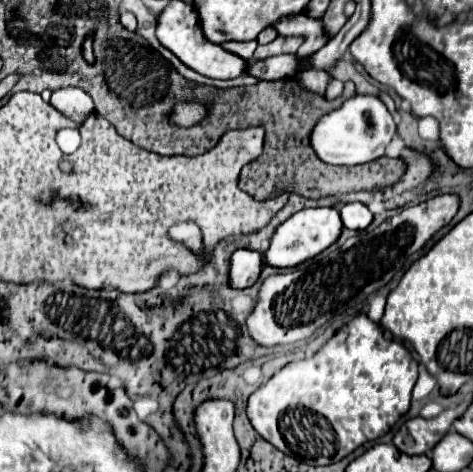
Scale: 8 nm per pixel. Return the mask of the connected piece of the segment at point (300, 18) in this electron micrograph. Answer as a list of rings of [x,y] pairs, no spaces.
[[[304,14],[282,16],[282,20],[276,20],[272,24],[272,28],[276,28],[276,32],[282,36],[304,36],[306,38],[304,44],[296,52],[300,62],[296,74],[311,69],[308,62],[309,57],[328,42],[326,32],[322,28],[322,20],[314,20],[314,18],[308,18]]]

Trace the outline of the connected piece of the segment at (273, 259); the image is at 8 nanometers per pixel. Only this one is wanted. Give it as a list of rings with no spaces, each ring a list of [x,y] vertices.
[[[304,208],[276,228],[268,250],[264,252],[264,264],[274,268],[298,266],[304,260],[314,258],[316,254],[326,250],[330,244],[334,244],[340,232],[342,232],[342,220],[336,208]]]

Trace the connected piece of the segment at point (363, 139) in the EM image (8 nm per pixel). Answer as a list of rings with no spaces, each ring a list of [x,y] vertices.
[[[356,94],[346,100],[340,108],[328,112],[314,124],[310,132],[310,146],[314,146],[316,156],[334,166],[356,166],[378,160],[384,156],[384,148],[396,134],[396,124],[392,114],[386,110],[382,100],[368,94]]]

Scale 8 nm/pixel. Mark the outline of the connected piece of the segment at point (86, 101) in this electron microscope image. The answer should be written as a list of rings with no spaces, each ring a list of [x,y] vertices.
[[[62,88],[56,90],[50,98],[50,104],[62,112],[62,116],[74,120],[76,124],[82,124],[90,112],[94,112],[94,102],[86,92],[80,88]]]

